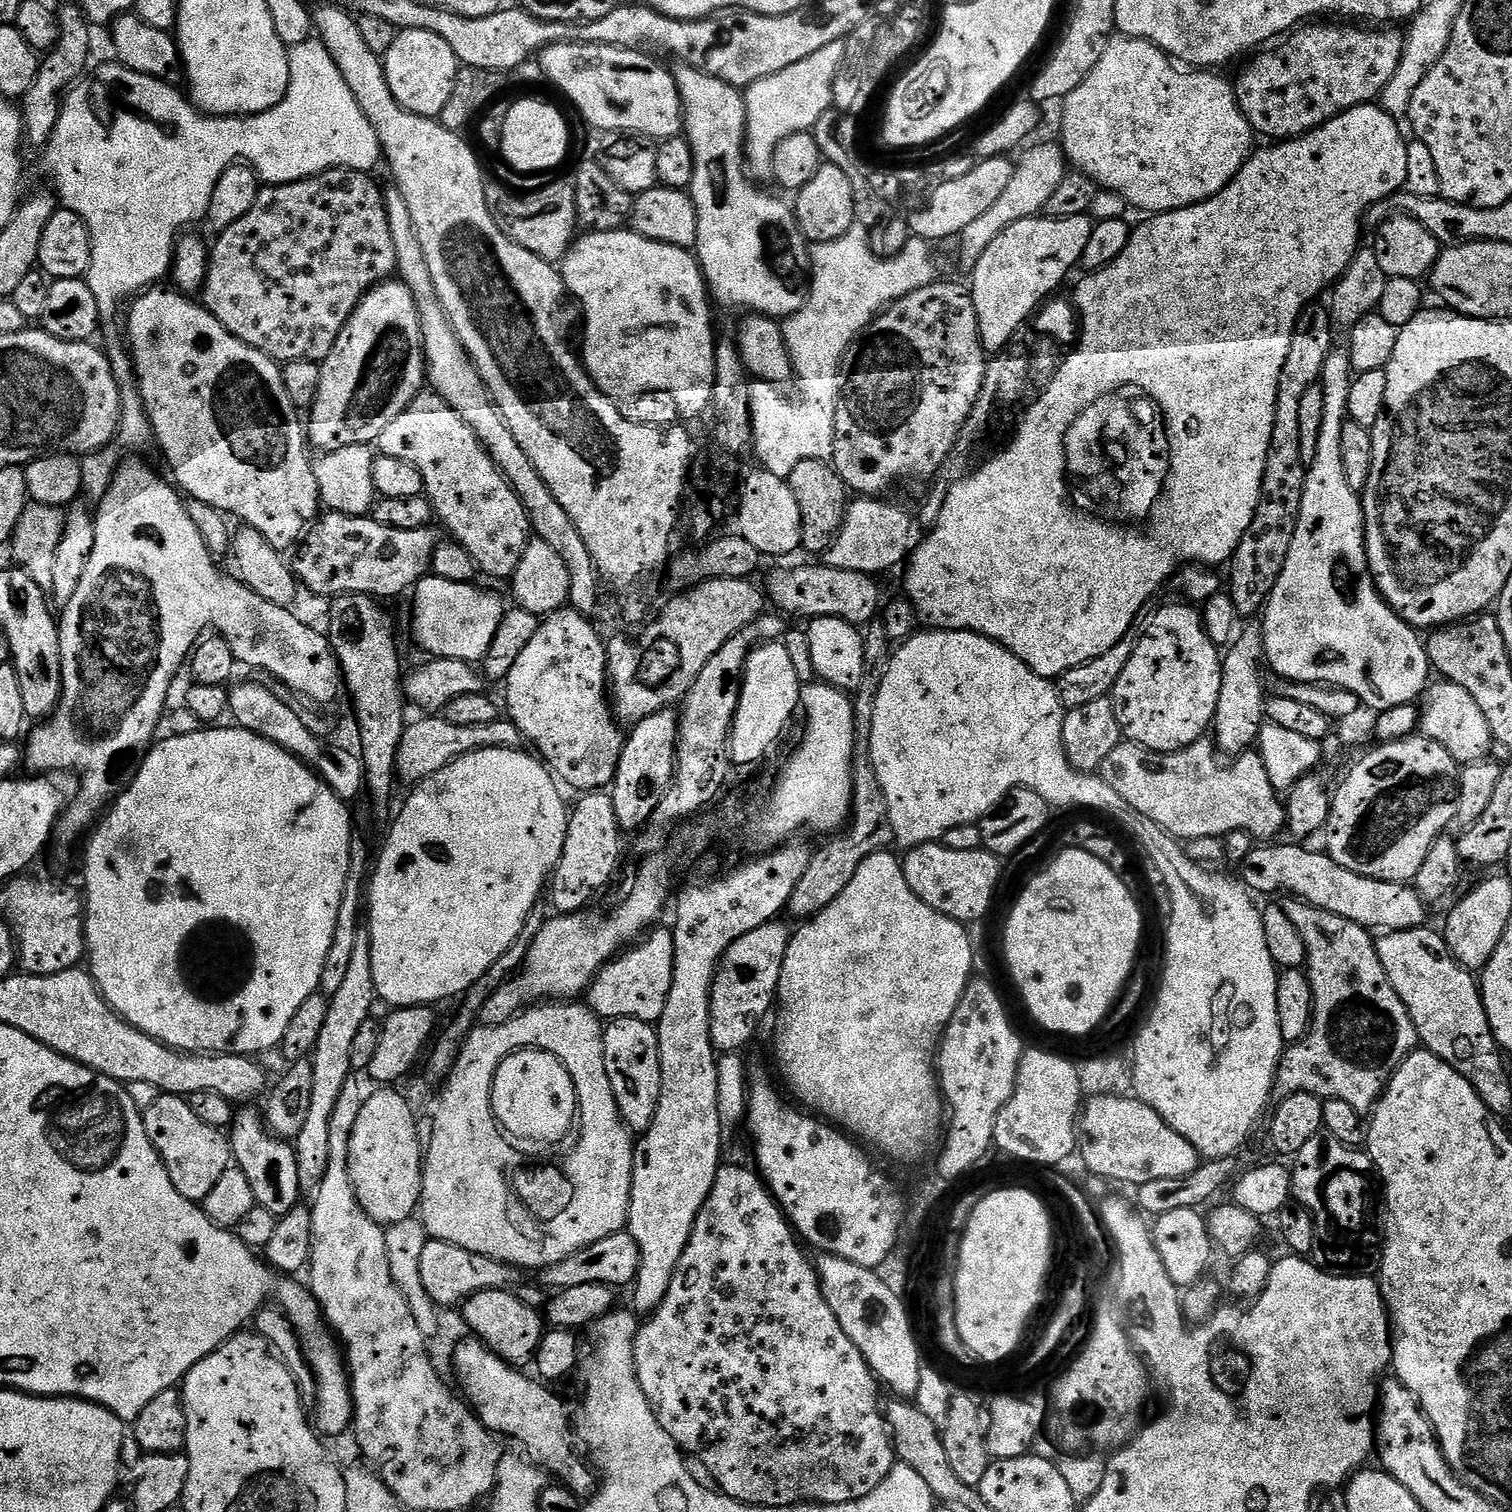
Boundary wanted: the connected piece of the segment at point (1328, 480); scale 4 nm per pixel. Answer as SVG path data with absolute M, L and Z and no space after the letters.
M1333 347L1331 354L1326 358L1326 366L1320 375L1320 385L1322 394L1326 398L1326 407L1322 413L1322 431L1318 434L1318 454L1314 462L1307 465L1304 474L1304 493L1302 494L1302 506L1298 514L1298 522L1294 530L1294 542L1290 542L1290 554L1286 554L1286 566L1282 566L1282 574L1274 586L1272 593L1268 595L1268 602L1262 609L1262 631L1264 634L1264 655L1266 657L1267 667L1275 675L1293 680L1294 682L1304 682L1306 684L1322 684L1330 688L1341 688L1350 690L1360 699L1361 705L1365 709L1373 708L1373 713L1379 714L1397 708L1403 704L1411 704L1419 701L1425 695L1429 687L1428 672L1430 665L1428 662L1428 649L1421 633L1412 625L1404 621L1399 614L1390 607L1380 596L1380 591L1376 589L1376 584L1372 580L1372 571L1368 568L1368 555L1364 545L1364 506L1361 497L1346 483L1346 474L1342 467L1342 426L1348 420L1348 399L1350 398L1350 386L1354 379L1352 363L1347 347Z

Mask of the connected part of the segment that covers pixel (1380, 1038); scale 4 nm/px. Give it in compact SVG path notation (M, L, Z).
M1288 898L1285 901L1282 907L1286 918L1294 922L1304 943L1306 971L1312 991L1312 1027L1301 1040L1285 1047L1276 1071L1275 1095L1283 1098L1295 1092L1305 1092L1324 1100L1341 1100L1362 1114L1371 1113L1400 1063L1417 1051L1414 1022L1402 998L1398 998L1394 986L1390 986L1386 970L1382 970L1376 940L1369 929L1346 918L1338 918L1338 914L1330 914L1330 910L1310 906L1305 900Z

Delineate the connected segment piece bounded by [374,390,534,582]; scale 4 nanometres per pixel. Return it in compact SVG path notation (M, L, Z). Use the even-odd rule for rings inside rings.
M420 391L410 402L410 406L406 406L406 410L402 410L402 414L398 414L398 418L394 418L394 422L390 422L386 430L382 430L374 444L379 455L398 458L398 462L410 462L410 466L418 470L424 483L423 495L432 504L435 519L444 523L445 530L452 535L449 537L461 544L466 554L470 554L477 569L496 580L511 581L514 570L518 570L518 562L522 562L522 554L526 554L529 540L534 536L528 511L516 491L508 485L507 478L500 473L488 451L481 446L474 430L470 430L470 426L466 426L466 422L458 418L458 414L448 403L436 392Z

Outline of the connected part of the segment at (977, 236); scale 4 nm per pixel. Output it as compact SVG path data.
M1059 143L1036 144L1033 148L1027 148L1019 153L1020 161L1018 159L1015 161L1006 190L991 204L990 210L986 210L971 226L966 226L966 230L962 230L958 244L960 244L960 268L964 274L970 274L975 270L978 258L982 258L986 246L990 246L990 242L994 242L998 234L1014 226L1014 222L1022 222L1029 220L1031 216L1041 215L1046 202L1050 202L1054 190L1058 190L1058 182L1062 182L1062 178L1066 175L1066 157Z

